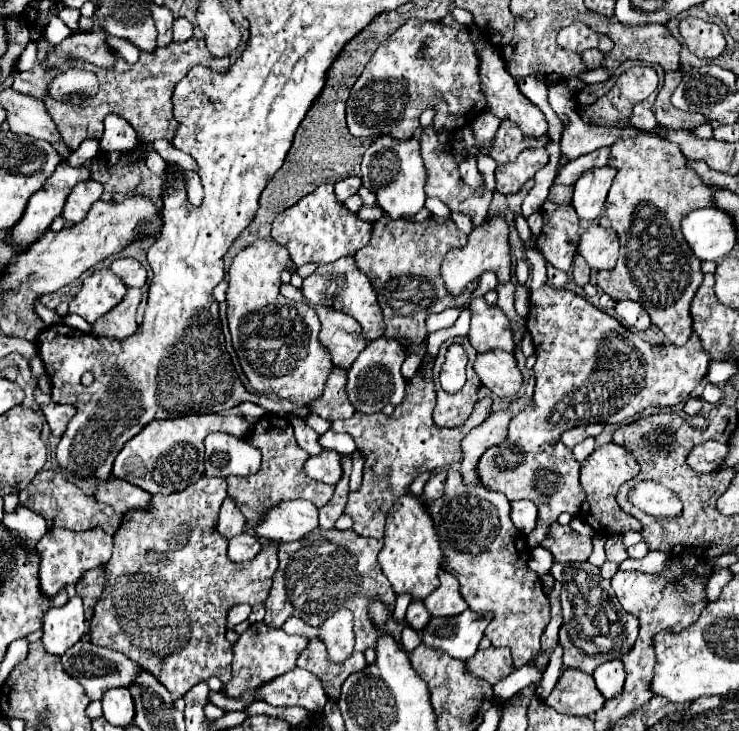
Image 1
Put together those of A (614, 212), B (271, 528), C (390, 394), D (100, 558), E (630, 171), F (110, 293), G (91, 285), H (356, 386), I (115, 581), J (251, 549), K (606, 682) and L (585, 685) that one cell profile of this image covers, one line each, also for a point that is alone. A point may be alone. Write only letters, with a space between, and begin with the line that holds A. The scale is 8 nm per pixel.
A E
B
C H
D
F G
I
J
K
L

